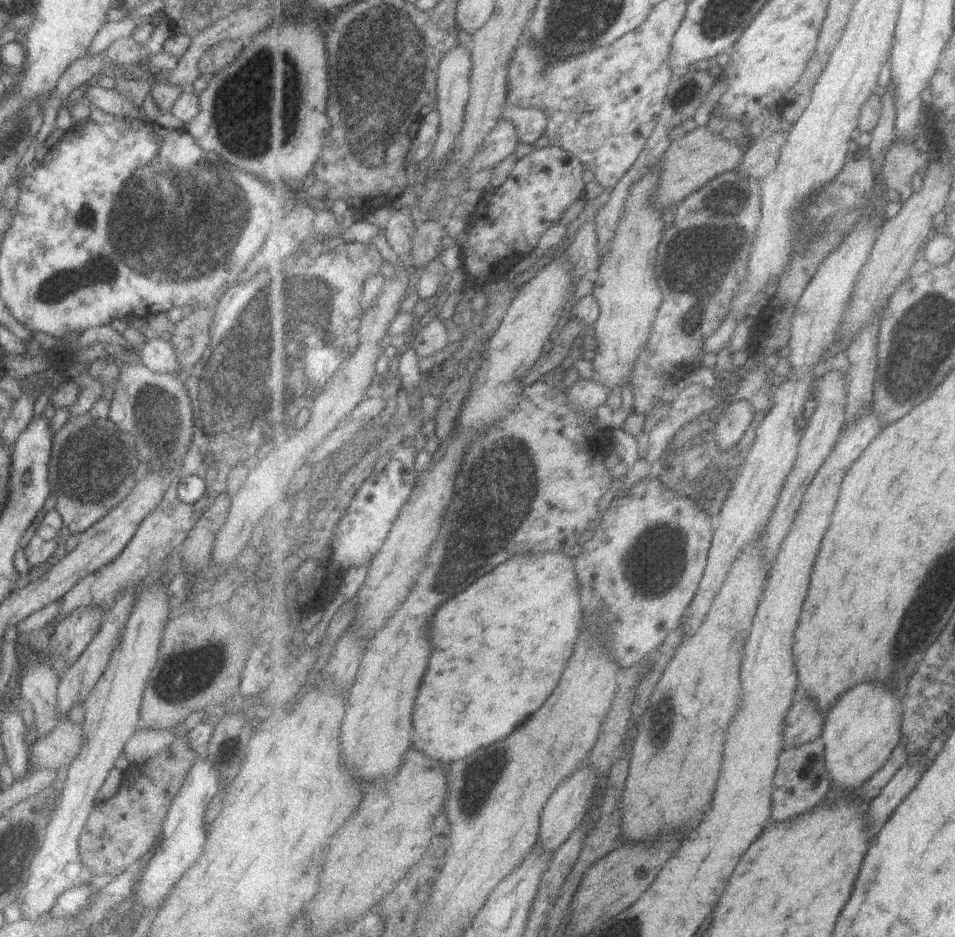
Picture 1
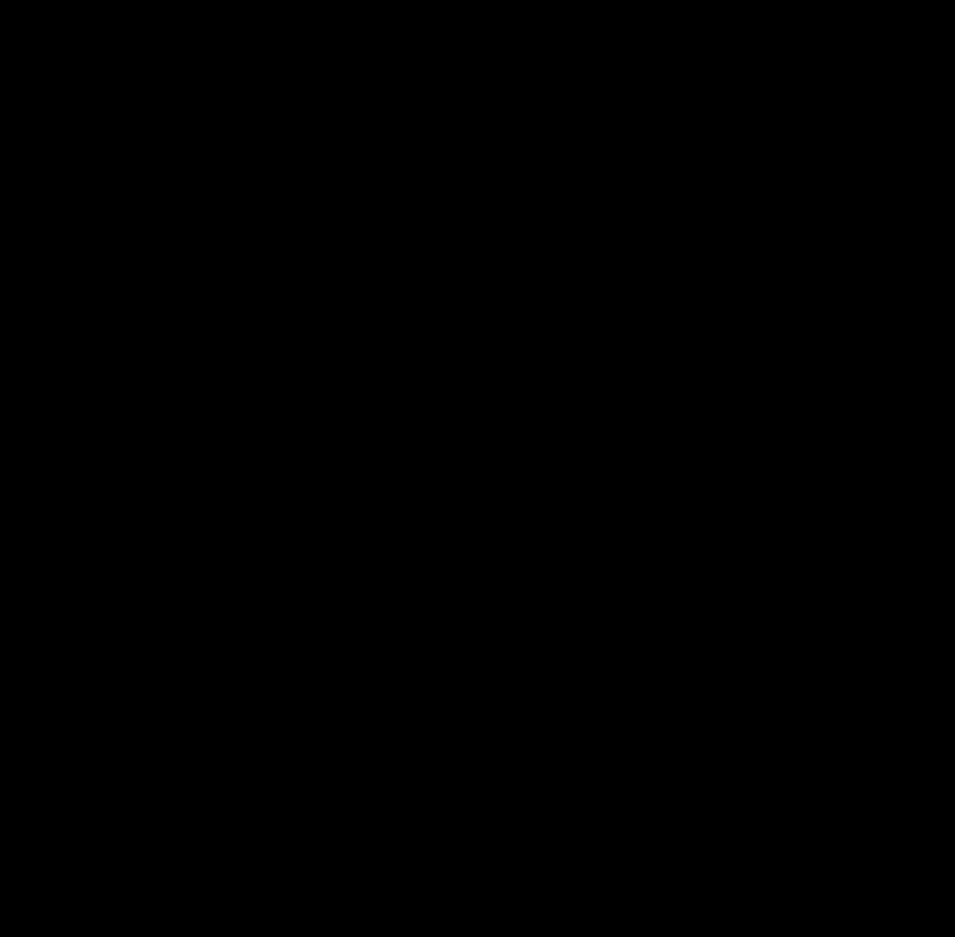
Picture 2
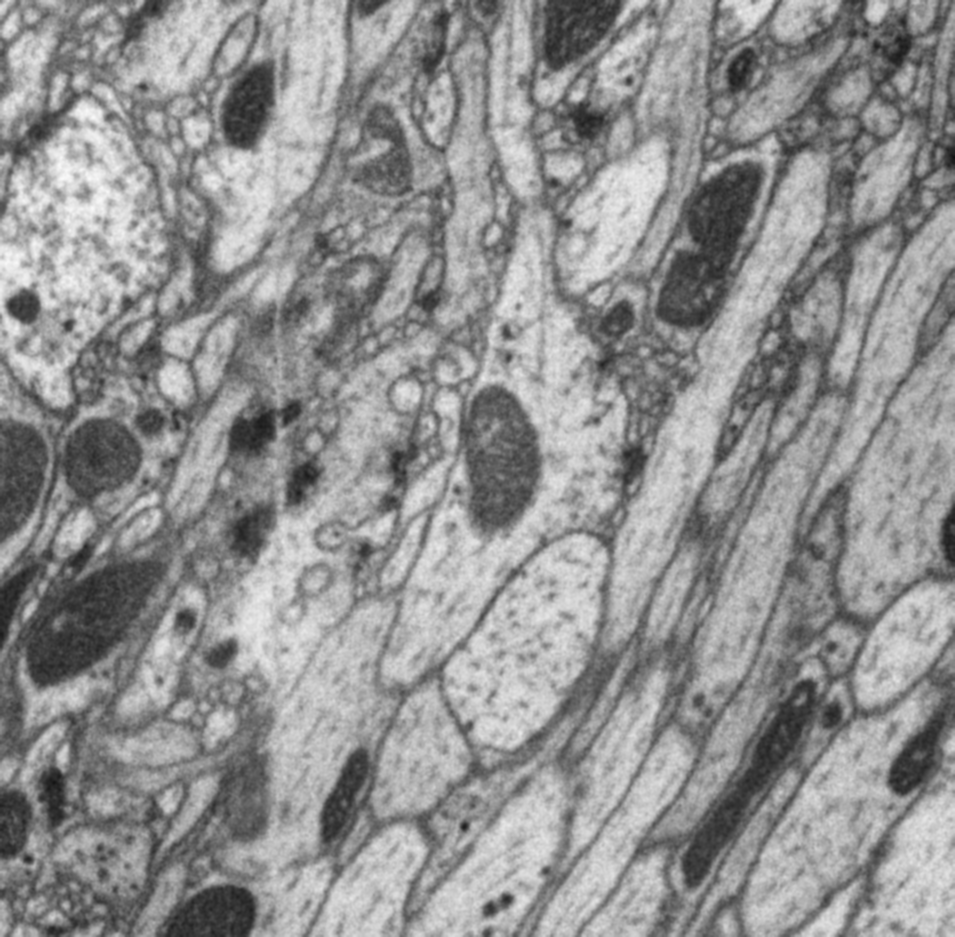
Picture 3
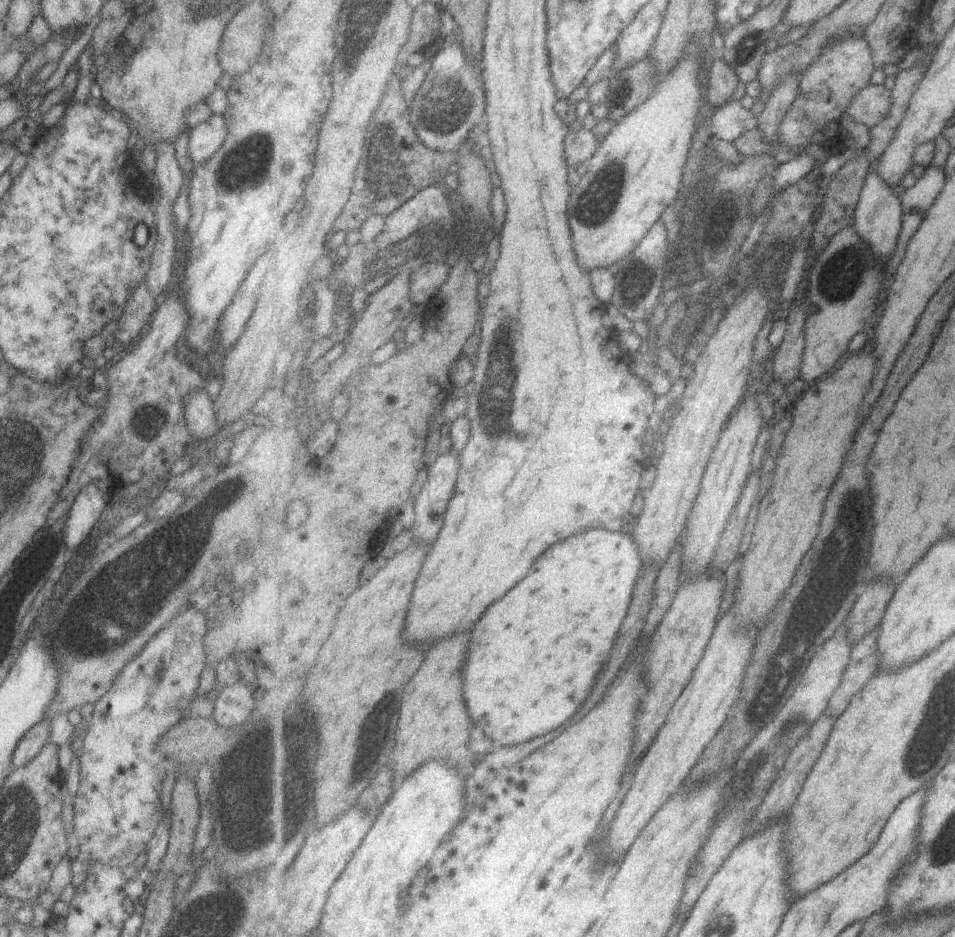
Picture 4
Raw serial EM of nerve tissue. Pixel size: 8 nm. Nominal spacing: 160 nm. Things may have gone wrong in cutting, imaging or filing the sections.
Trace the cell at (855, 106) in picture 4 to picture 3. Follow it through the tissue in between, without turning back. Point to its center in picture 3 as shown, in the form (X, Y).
(881, 118)

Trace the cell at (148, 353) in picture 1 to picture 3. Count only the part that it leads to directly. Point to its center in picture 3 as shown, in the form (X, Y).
(174, 379)

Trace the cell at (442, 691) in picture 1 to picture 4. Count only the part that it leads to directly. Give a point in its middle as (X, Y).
(531, 660)

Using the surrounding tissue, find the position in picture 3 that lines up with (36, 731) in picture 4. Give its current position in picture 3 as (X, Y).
(36, 731)

